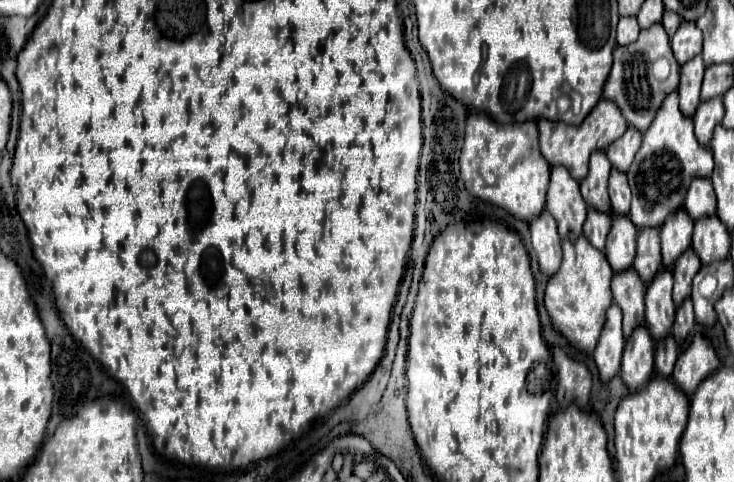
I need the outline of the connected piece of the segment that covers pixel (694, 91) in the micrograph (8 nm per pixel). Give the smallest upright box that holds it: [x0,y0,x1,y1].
[680,56,704,116]

